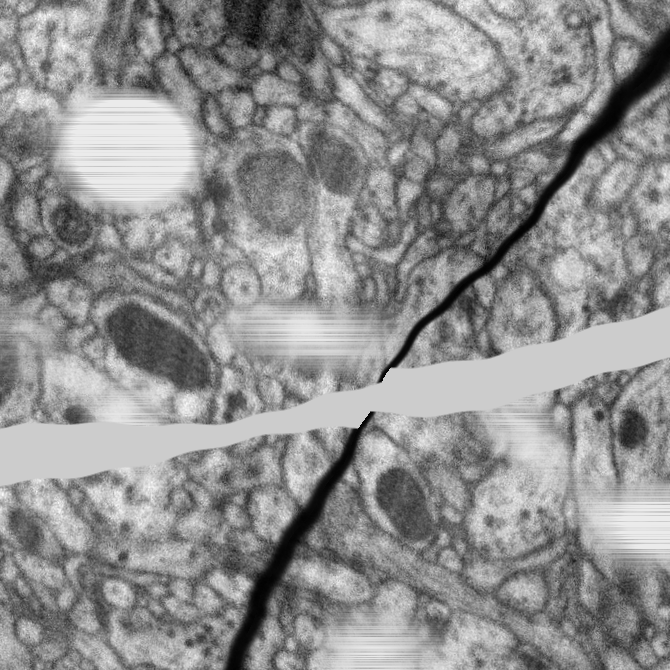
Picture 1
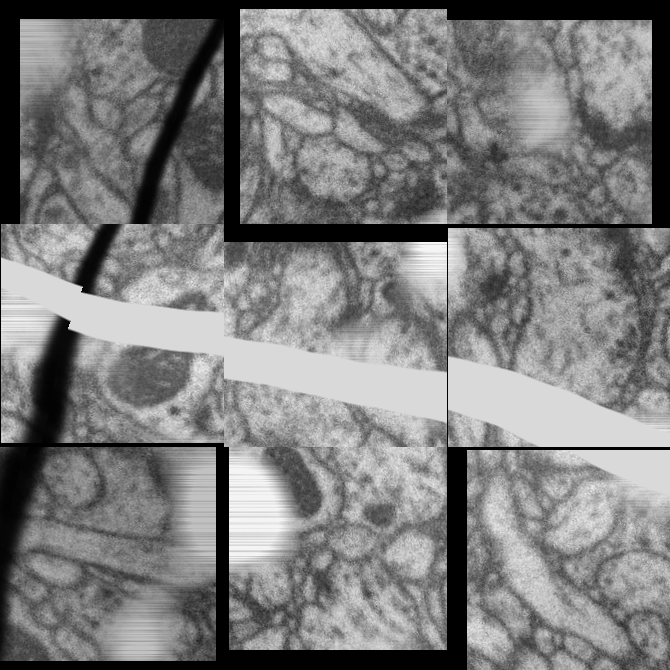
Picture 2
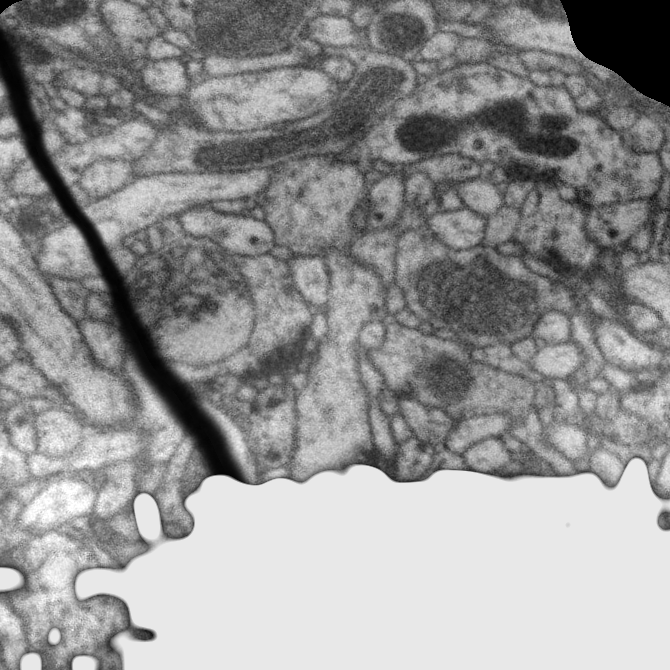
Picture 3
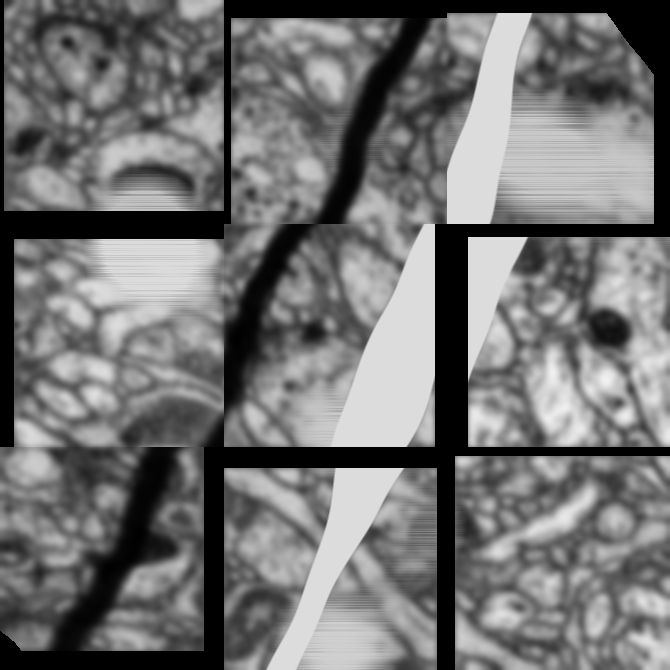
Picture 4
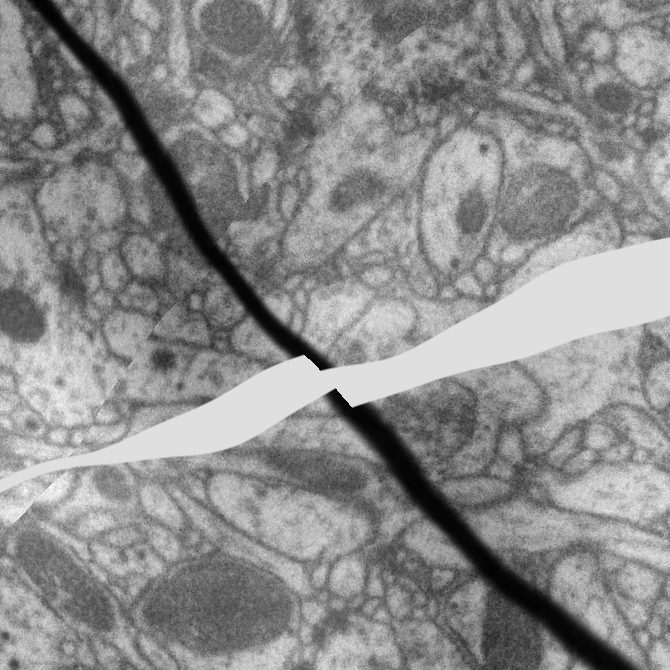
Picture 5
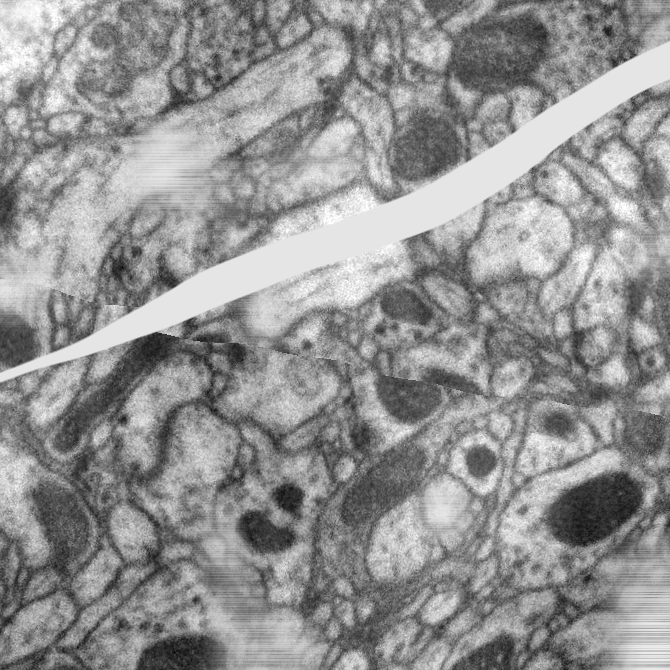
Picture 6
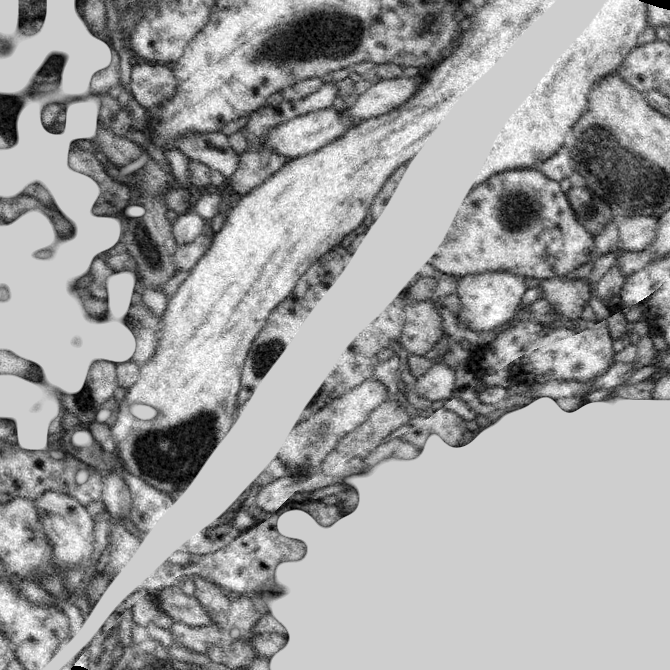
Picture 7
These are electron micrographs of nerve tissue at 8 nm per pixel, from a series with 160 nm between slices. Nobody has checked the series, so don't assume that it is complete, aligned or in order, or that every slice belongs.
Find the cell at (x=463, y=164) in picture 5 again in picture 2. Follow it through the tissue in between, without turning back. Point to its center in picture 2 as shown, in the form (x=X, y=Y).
(x=397, y=355)

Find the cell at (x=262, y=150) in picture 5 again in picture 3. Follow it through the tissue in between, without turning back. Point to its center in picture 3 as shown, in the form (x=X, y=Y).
(x=413, y=459)

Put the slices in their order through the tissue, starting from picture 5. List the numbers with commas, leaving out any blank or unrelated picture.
5, 3, 4, 1, 2, 6, 7

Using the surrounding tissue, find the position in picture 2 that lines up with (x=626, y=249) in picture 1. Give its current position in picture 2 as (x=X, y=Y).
(x=514, y=246)

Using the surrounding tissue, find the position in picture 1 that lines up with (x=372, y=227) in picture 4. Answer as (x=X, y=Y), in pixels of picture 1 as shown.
(x=565, y=238)

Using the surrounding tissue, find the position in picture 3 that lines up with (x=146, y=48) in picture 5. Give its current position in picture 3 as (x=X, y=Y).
(x=578, y=456)

